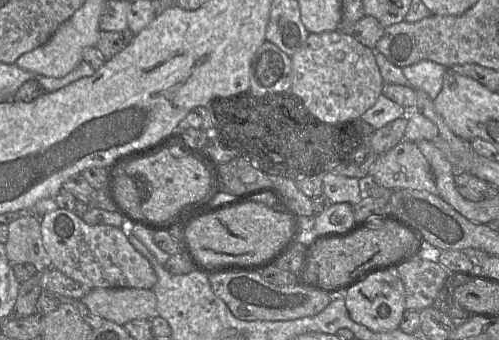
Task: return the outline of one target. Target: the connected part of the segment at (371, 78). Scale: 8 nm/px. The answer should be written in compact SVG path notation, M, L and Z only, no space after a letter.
M339 31L310 33L302 47L291 56L291 88L308 111L325 123L360 119L382 94L384 81L375 60L375 50L361 44L350 35Z

